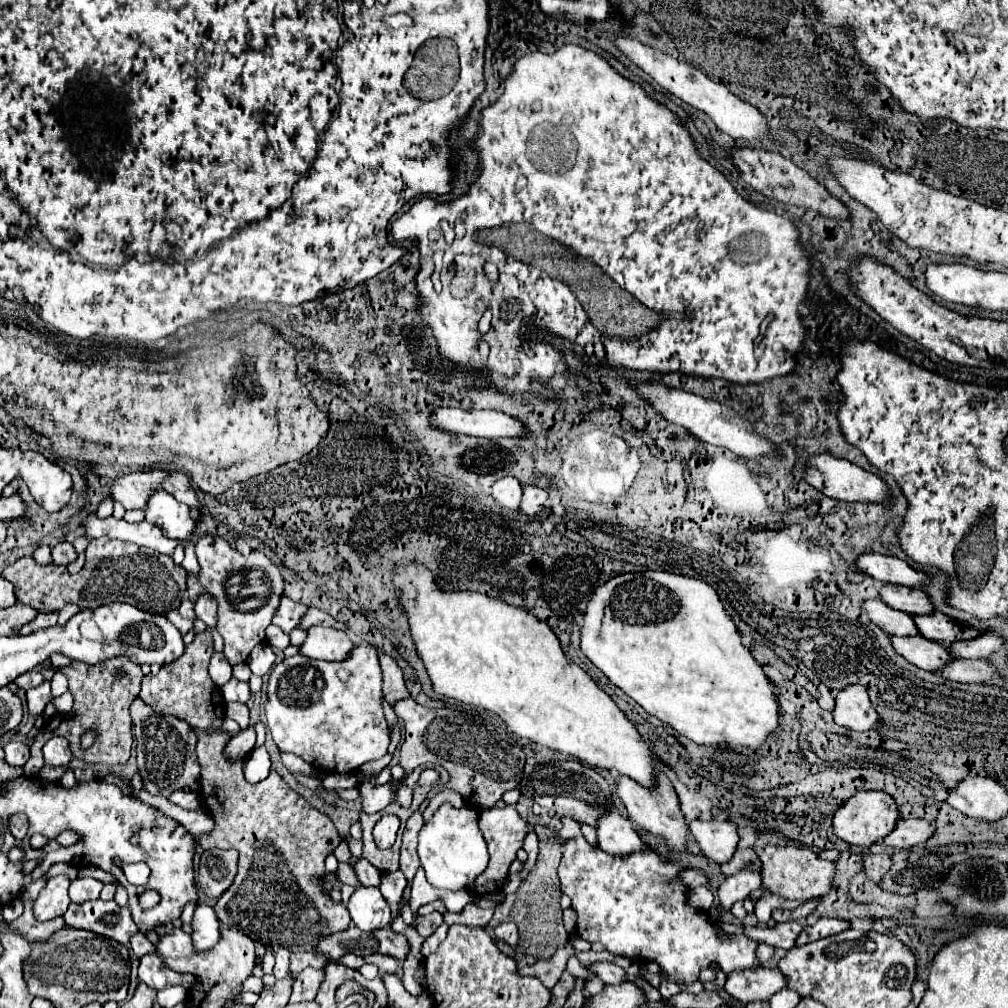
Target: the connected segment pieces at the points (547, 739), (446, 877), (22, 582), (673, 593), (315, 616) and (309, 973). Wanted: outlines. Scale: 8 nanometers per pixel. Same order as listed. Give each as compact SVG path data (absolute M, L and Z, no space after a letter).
M420 562L398 566L392 584L398 590L398 606L408 618L416 654L420 656L436 694L496 712L516 738L528 738L562 754L576 756L590 766L614 768L620 774L650 786L650 778L656 770L656 758L652 756L650 746L640 738L634 724L622 714L612 698L602 692L580 666L564 656L560 640L546 622L500 598L468 590L440 590L430 570Z
M448 802L442 804L418 834L418 856L432 886L446 890L466 888L488 864L486 842L478 830L478 812L472 806L454 808Z
M96 538L96 542L86 550L84 570L74 576L68 574L66 566L42 566L32 558L20 558L14 562L10 574L12 576L4 578L12 582L16 598L38 612L60 612L68 604L76 604L80 610L92 610L110 602L124 602L166 616L170 610L178 608L186 596L186 570L174 564L172 556L112 538Z
M662 570L610 578L598 586L588 600L584 624L580 628L580 650L614 686L624 690L648 714L696 744L738 744L758 748L778 726L780 710L770 680L748 648L742 646L738 628L724 610L718 594L702 580Z
M308 608L306 618L302 618L302 626L300 628L310 628L310 626L330 626L330 628L338 628L338 630L348 630L348 626L336 618L332 618L330 614L318 610L318 608Z
M306 968L296 976L294 988L292 988L292 996L290 1002L304 1002L304 1000L314 1000L318 986L322 982L322 974L324 970L316 970L316 968Z

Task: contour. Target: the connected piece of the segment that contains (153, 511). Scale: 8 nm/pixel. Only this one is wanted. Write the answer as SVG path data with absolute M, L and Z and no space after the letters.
M156 490L146 502L146 520L160 526L160 530L174 540L186 540L192 536L194 518L186 504L178 502L172 494Z

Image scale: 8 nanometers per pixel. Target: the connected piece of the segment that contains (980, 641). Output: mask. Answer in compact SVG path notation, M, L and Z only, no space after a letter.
M982 634L972 640L962 640L962 642L952 642L948 646L948 654L952 658L986 658L992 652L1000 650L1004 644L1002 638L992 636L992 634Z

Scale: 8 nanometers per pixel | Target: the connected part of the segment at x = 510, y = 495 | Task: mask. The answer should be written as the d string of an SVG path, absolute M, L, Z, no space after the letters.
M504 476L492 484L492 496L502 508L518 512L520 498L522 498L522 486L514 476Z

